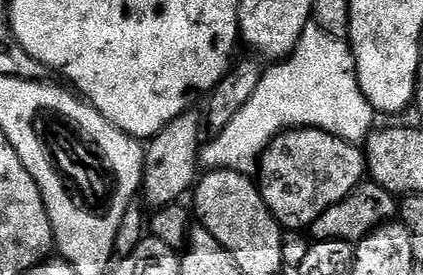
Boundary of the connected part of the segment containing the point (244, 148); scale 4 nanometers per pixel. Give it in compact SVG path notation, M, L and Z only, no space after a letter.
M311 25L304 29L296 49L287 59L275 62L263 70L260 85L256 85L256 93L248 97L248 105L244 105L244 109L232 117L232 122L213 136L214 140L207 147L205 144L201 148L200 163L206 169L238 171L241 175L253 176L258 169L258 160L281 131L295 127L315 127L349 143L362 145L370 132L375 130L374 118L374 106L364 97L358 84L358 69L349 42L328 37L324 29Z

